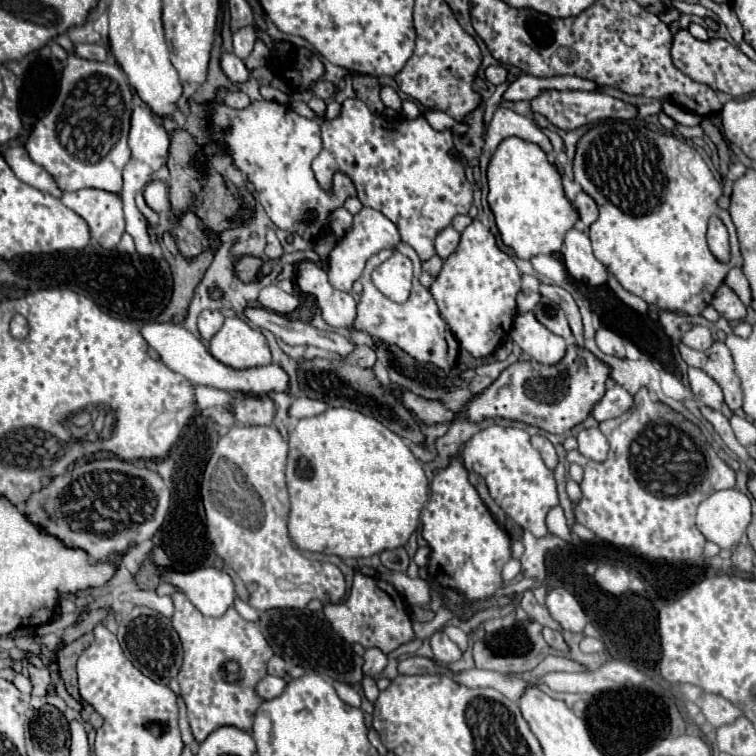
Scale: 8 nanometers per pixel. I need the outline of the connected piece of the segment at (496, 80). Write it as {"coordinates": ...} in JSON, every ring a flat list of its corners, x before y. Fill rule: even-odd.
{"coordinates":[[494,65,494,67,488,67,486,69,486,79,494,85,500,85,508,79,508,71,502,67,502,65]]}

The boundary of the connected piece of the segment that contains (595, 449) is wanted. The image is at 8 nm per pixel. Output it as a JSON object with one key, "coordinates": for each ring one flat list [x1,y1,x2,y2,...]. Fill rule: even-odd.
{"coordinates":[[590,427,590,429,582,429,578,433,578,451,592,459,592,461,604,461,608,455,608,441,606,437,600,433,598,427]]}

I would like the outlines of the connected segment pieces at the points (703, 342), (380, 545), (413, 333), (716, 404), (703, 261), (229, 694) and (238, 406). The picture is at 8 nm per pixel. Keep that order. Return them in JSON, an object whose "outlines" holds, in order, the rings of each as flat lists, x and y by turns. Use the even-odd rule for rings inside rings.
{"outlines":[[[694,325,694,329,690,329,688,333,682,335,682,343,688,345,690,349,698,349,698,351,704,351,704,349,710,349,714,339,712,339,712,333,708,327,702,327,702,325]],[[330,407,322,415,296,421,296,425,288,433,288,445,290,445,290,453,288,453,288,461,286,461,286,485,288,485,288,493,290,493,288,535,290,535,290,539,300,549,304,549,304,551,316,551,316,553,328,553,328,555,338,555,342,559,348,559,348,557,358,559,358,557,372,557,372,555,382,553,386,549,404,547,408,543,410,535,418,527,420,511,422,511,422,507,428,501,428,479,424,475,422,463,412,455,412,451,408,449,408,445,398,435,394,435,390,429,386,429,374,417,362,415,360,411,350,411,346,407]],[[404,243,398,245,398,251,406,253,410,257,410,261,414,263,414,283,412,283,412,293,408,297,408,301,406,303,390,301,380,291,376,291,376,287,370,279,370,273,392,255,392,249,384,249,384,251,376,253,374,257,370,257,366,267,364,267,364,273,360,277,362,285,364,285,364,291,360,295,360,301,358,301,358,315,356,315,354,323,350,325,350,329,368,333,368,335,372,335,374,339,378,339,382,343,396,345,420,363,434,363,434,367,442,367,444,371,452,369,456,359,458,359,458,351,460,351,458,339,454,339,454,333,450,331,450,325,446,323,446,319,442,319,442,313,438,311,438,305,432,299,430,291,426,287,422,287,420,281,418,281,420,271,422,271,422,263,420,263,416,251,410,245,404,245]],[[690,367,688,369,688,381,690,381,694,395,700,399,702,405,706,405,710,409,722,409,722,405,724,405,722,389,708,373,704,373,702,369]],[[606,121,594,125,578,143,574,157,574,179,582,185,582,189,598,203,600,217,590,225,590,241,594,249,594,257,602,261,610,275,614,275,620,285,642,297,646,303,656,303,660,309,678,311,686,315,700,315,706,305,710,305,712,295,724,283,726,273,742,263,736,231,730,221,726,209,716,205,722,195,720,183,714,179,710,169,706,169,706,177,686,179,678,169,678,155,688,147,680,139,670,139,674,135,660,135,650,129,638,129,624,121],[710,217,720,217,732,235,732,261,718,261,706,243,706,229]],[[176,591,170,597,174,601,172,627,180,635,184,649,184,665,178,673,178,683,188,707,194,739,202,743,220,725,234,725,242,731,250,731,254,711,262,703,254,693,254,685,266,675,266,663,274,655,266,637,256,623,242,619,234,607,222,617,206,617,184,593]],[[236,393,230,405,238,423,244,425,272,425,272,417,276,413,274,403,268,397,252,397]]]}

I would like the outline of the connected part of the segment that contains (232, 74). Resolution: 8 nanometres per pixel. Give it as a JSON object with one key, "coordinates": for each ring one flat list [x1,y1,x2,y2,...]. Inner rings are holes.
{"coordinates":[[222,53,220,55,220,67,222,67,222,71,226,73,226,77,230,79,230,81,234,81,234,83,242,83,242,81,246,81,248,79,248,75,250,75,250,71,244,67,244,61,242,59,238,59,234,53]]}

